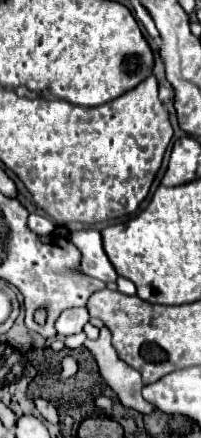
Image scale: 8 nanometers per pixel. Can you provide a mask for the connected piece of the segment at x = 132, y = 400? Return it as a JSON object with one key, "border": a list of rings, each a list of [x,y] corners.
{"border":[[[104,326],[100,329],[100,337],[96,341],[86,341],[86,349],[94,355],[102,379],[108,383],[108,387],[116,393],[120,403],[124,407],[130,407],[138,413],[152,413],[154,407],[144,401],[140,395],[142,379],[136,369],[132,369],[128,363],[124,363],[116,349],[112,347],[112,335],[109,329]]]}

